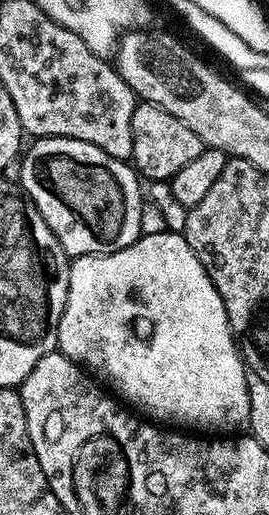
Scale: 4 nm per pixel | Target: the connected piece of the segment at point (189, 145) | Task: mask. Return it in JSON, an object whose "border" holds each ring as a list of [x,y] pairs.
{"border":[[[137,103],[132,115],[131,163],[145,181],[171,181],[172,176],[182,170],[182,166],[188,165],[193,158],[198,158],[198,154],[202,154],[204,147],[206,145],[202,138],[198,138],[198,134],[194,134],[194,130],[186,126],[186,122],[174,118],[174,114],[162,110],[157,104]]]}

